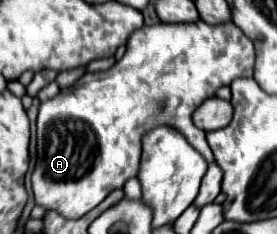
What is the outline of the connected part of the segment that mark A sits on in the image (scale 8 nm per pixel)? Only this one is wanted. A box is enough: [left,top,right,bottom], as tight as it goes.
[30,20,256,218]

